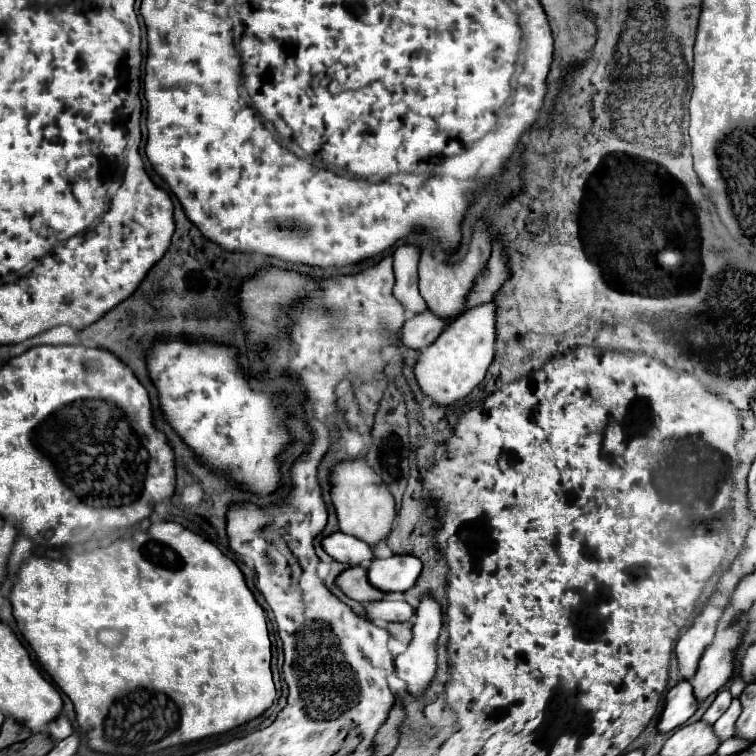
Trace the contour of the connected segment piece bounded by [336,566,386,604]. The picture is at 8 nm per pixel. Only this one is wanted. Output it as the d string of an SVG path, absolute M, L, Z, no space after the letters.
M352 566L338 574L336 586L352 600L356 602L372 602L372 600L382 600L386 594L376 590L368 580L366 580L366 570L362 566Z

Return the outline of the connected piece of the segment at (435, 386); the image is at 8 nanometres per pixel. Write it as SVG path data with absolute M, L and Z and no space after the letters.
M494 301L484 304L482 308L474 308L474 312L466 312L460 316L442 336L438 336L426 350L422 350L414 376L424 392L424 396L438 406L450 406L464 400L486 376L486 370L494 358L496 344L496 307Z

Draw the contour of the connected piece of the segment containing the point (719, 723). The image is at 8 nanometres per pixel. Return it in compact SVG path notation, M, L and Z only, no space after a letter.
M732 700L730 708L714 722L714 734L718 736L720 742L724 742L724 740L734 736L734 722L738 720L740 710L742 710L742 706L738 704L738 700Z

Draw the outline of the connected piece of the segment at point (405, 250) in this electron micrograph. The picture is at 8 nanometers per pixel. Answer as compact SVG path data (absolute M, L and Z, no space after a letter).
M402 244L394 254L394 296L402 302L408 314L422 312L422 308L426 308L426 302L418 292L418 260L420 250L414 244Z

